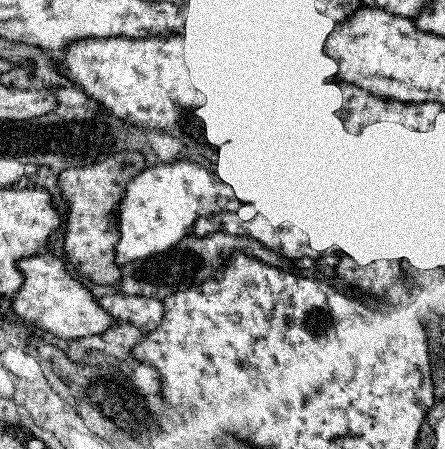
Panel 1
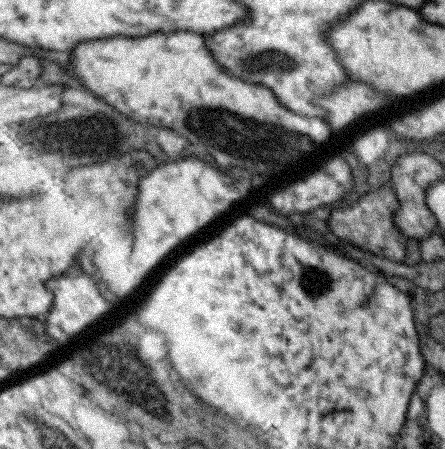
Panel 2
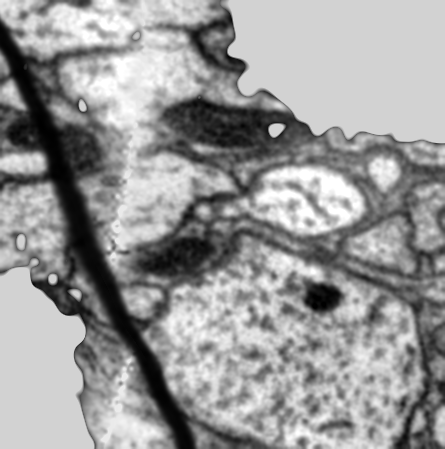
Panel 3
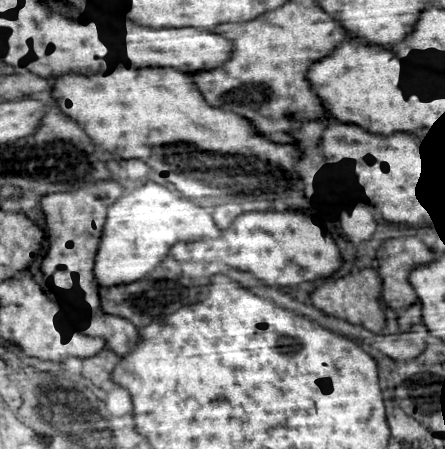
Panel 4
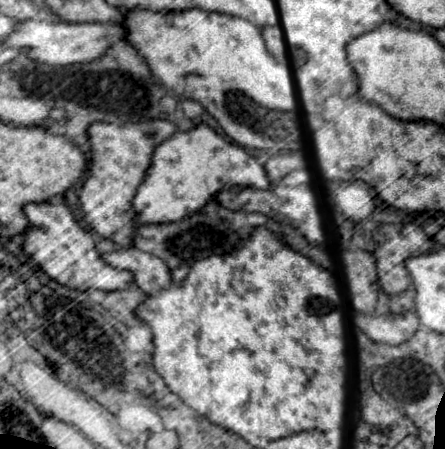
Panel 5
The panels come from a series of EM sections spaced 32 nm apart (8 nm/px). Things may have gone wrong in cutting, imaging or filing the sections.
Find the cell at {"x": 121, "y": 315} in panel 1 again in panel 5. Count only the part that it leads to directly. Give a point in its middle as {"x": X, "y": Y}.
{"x": 150, "y": 273}

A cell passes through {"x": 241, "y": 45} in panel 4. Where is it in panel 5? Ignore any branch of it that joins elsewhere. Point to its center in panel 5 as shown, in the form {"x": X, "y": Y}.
{"x": 308, "y": 46}

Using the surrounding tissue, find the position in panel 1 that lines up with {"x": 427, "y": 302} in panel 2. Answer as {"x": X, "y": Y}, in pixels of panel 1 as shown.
{"x": 443, "y": 331}

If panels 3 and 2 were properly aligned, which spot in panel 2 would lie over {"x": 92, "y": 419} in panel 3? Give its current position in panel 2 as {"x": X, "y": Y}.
{"x": 65, "y": 407}

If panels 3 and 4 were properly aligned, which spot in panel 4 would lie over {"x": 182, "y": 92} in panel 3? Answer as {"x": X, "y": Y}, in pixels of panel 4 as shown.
{"x": 169, "y": 129}

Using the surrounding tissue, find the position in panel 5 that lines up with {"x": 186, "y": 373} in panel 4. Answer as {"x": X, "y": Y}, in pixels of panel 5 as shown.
{"x": 209, "y": 319}

